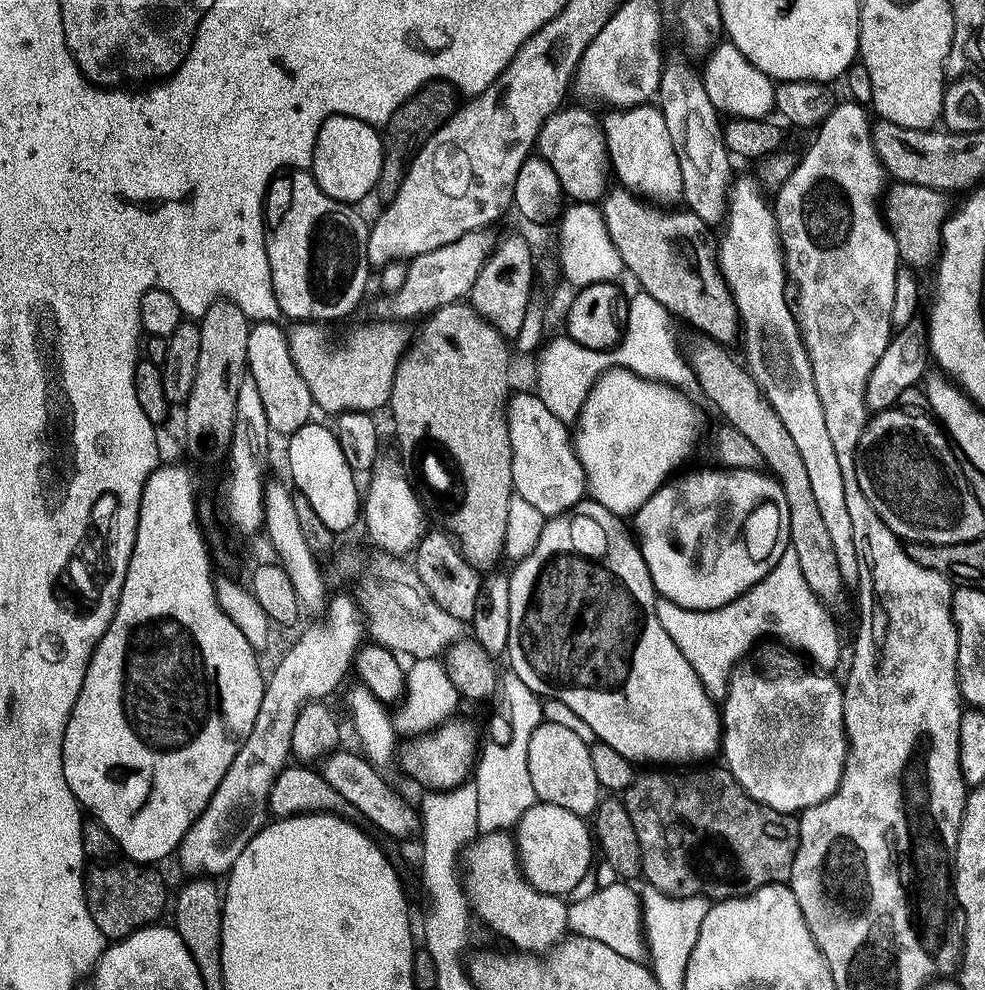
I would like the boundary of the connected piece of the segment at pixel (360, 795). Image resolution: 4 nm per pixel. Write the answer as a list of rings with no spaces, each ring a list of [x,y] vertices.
[[[337,750],[323,757],[318,771],[357,812],[360,811],[374,827],[396,840],[404,840],[407,836],[416,836],[421,831],[421,816],[415,807],[412,808],[398,796],[394,789],[383,780],[381,773],[369,763],[367,757],[359,751],[344,752]]]

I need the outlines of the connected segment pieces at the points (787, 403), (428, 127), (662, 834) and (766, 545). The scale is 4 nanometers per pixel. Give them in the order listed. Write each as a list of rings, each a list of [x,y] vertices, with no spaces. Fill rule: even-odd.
[[[737,175],[731,181],[727,211],[722,220],[724,233],[716,248],[720,273],[728,283],[740,319],[739,339],[742,344],[744,340],[742,363],[774,414],[782,420],[786,434],[794,438],[794,446],[798,446],[802,466],[806,466],[818,510],[834,545],[834,554],[838,556],[838,570],[842,572],[845,585],[852,586],[859,580],[861,583],[862,569],[854,550],[854,529],[846,506],[842,466],[838,466],[838,454],[834,454],[830,434],[826,431],[826,414],[822,414],[822,402],[818,402],[818,390],[814,390],[810,358],[800,336],[797,313],[789,300],[790,284],[786,279],[784,254],[776,231],[776,213],[759,181],[748,176]]]
[[[432,80],[418,89],[406,103],[398,106],[396,113],[382,128],[384,142],[382,170],[374,189],[375,195],[381,196],[381,201],[387,202],[396,197],[414,158],[422,150],[422,146],[426,146],[426,142],[452,117],[457,107],[457,93],[447,80]]]
[[[719,767],[705,776],[692,772],[696,770],[644,770],[622,793],[638,834],[643,879],[662,894],[674,898],[704,896],[709,902],[719,902],[748,896],[762,886],[791,881],[800,841],[799,819],[750,798],[727,767]]]
[[[716,466],[711,467],[706,469],[705,472],[692,472],[689,476],[677,475],[675,478],[669,479],[636,511],[634,517],[634,523],[636,523],[636,528],[634,524],[634,532],[638,537],[640,553],[650,570],[652,585],[656,587],[657,593],[663,599],[695,612],[710,612],[713,608],[721,608],[737,600],[743,592],[748,592],[755,584],[762,582],[762,578],[766,578],[766,574],[770,574],[770,570],[774,570],[774,566],[780,561],[782,554],[789,551],[790,548],[788,539],[790,534],[790,514],[786,506],[786,494],[782,494],[782,486],[776,481],[775,476],[767,471],[754,468],[721,470]]]

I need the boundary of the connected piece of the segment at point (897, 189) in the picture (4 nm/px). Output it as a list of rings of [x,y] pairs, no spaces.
[[[893,183],[882,200],[882,215],[894,234],[901,261],[913,270],[935,265],[940,254],[940,231],[950,215],[949,197],[936,188]]]

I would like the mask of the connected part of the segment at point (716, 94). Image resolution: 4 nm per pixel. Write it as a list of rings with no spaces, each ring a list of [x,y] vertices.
[[[731,42],[723,43],[717,43],[707,53],[708,61],[704,64],[704,70],[702,69],[703,82],[710,102],[720,114],[728,118],[765,119],[769,115],[767,112],[771,113],[776,106],[774,102],[776,84],[772,77],[749,62],[742,54],[742,50],[738,50],[738,46]]]

